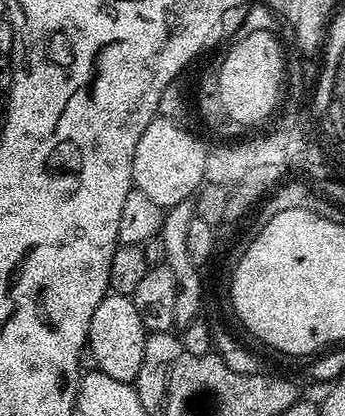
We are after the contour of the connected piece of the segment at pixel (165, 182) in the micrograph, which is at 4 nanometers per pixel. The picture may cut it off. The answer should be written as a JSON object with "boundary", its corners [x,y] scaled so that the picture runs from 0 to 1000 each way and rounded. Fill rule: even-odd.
{"boundary":[[[452,281],[429,310],[406,320],[406,339],[394,346],[394,377],[383,377],[388,450],[472,502],[507,498],[522,483],[551,478],[586,447],[600,428],[597,387],[600,356],[586,356],[568,327],[548,325],[507,288]]]}

